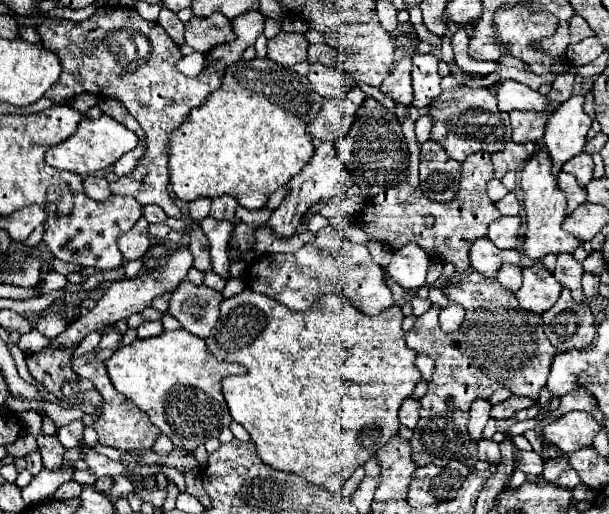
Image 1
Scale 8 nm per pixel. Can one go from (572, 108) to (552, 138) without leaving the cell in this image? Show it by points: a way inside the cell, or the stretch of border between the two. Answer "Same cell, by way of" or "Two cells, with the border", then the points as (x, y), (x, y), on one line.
Same cell, by way of (560, 123)

